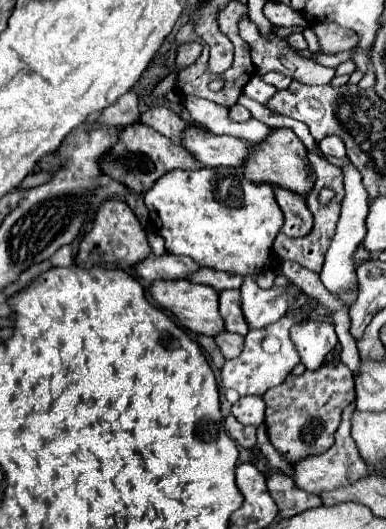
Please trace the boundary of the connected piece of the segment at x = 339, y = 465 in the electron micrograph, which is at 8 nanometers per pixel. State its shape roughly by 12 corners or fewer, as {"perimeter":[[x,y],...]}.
{"perimeter":[[351,412],[335,444],[293,464],[293,482],[311,492],[333,490],[367,476]]}

